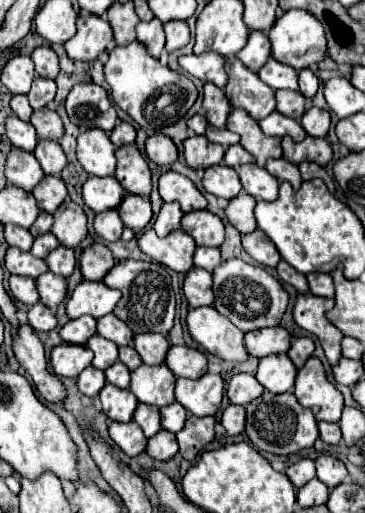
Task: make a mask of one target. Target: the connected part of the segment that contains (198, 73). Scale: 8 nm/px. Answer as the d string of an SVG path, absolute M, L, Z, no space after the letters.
M208 52L208 54L190 54L190 56L180 56L178 64L182 66L184 72L196 76L202 82L212 82L218 88L224 88L226 84L226 72L224 72L224 56L216 54L216 52Z

